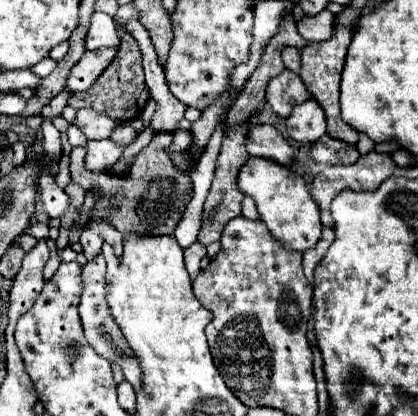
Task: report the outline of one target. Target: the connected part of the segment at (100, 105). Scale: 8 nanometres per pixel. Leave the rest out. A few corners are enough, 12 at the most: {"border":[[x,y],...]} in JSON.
{"border":[[123,33],[111,65],[93,89],[69,105],[115,121],[141,115],[149,87],[141,51]]}

